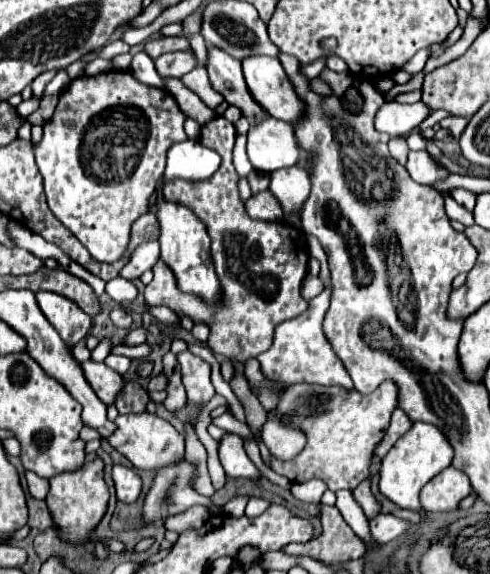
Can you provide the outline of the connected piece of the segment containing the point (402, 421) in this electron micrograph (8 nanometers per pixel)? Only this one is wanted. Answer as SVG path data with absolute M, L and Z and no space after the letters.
M397 408L397 410L393 412L391 426L389 426L385 438L379 442L379 446L377 446L377 450L375 450L377 456L383 458L383 456L389 452L389 448L395 444L395 440L397 440L399 436L403 436L411 426L413 426L413 422L407 418L407 414L405 414L401 408Z

